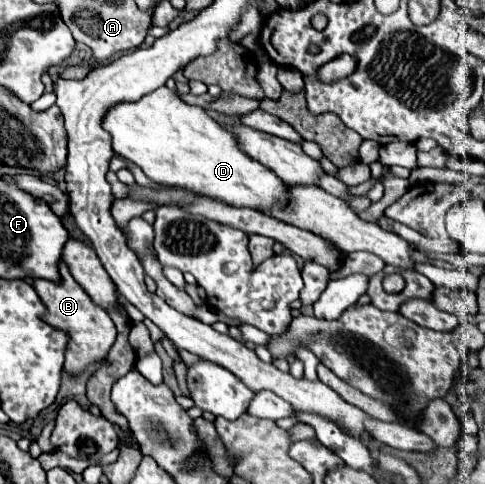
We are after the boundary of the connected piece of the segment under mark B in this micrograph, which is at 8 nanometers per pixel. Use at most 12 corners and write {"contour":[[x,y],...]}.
{"contour":[[59,261],[35,279],[43,321],[69,335],[65,369],[103,363],[117,331]]}

